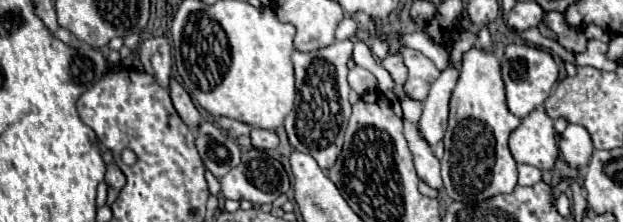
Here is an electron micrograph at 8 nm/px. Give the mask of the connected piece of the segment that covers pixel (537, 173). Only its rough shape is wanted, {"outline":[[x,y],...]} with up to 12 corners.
{"outline":[[519,164],[519,184],[533,186],[541,180],[539,168]]}

